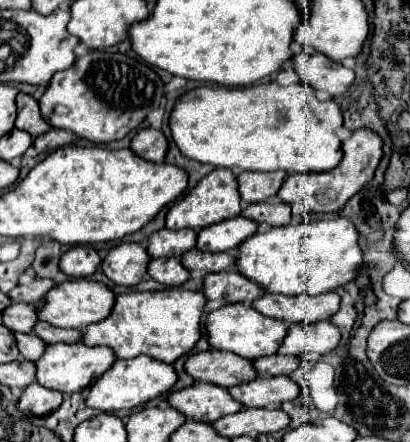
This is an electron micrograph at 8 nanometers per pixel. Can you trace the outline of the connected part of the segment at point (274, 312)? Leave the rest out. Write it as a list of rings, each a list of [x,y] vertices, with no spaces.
[[[326,292],[316,296],[298,294],[298,296],[280,296],[280,294],[264,294],[250,304],[256,312],[282,320],[286,324],[296,322],[318,322],[328,320],[340,306],[340,296],[336,292]]]

